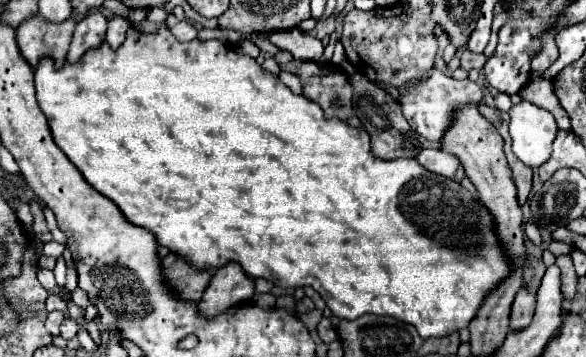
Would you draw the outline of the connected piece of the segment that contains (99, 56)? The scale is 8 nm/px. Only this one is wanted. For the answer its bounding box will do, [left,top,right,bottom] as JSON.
[36,20,512,340]

